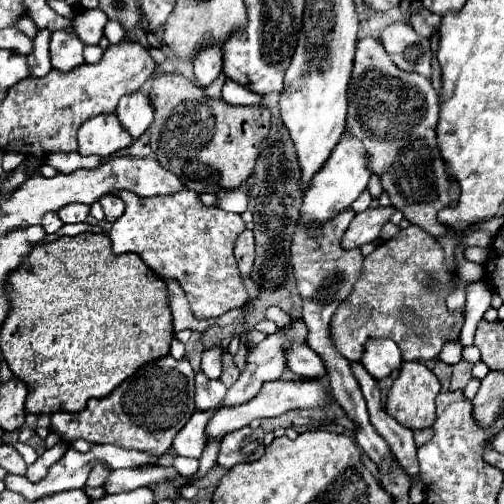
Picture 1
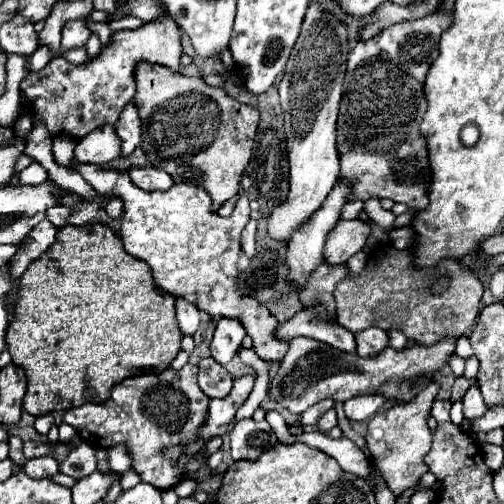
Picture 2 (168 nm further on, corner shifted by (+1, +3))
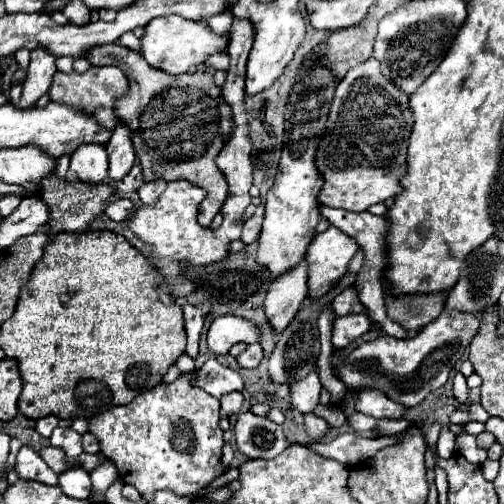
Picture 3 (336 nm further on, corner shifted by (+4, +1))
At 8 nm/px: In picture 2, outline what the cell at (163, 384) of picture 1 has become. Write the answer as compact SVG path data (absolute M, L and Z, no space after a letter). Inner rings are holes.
M186 364L178 372L168 368L158 374L158 384L134 384L132 378L126 378L114 386L112 396L104 404L82 404L66 410L64 422L74 426L78 436L94 448L124 444L142 481L158 490L170 490L206 464L206 458L202 456L206 444L198 440L196 430L202 426L202 420L206 420L208 404L210 398L198 386L198 366ZM170 446L180 446L182 456L190 456L182 470L178 470L176 460L166 460L162 456L162 450Z

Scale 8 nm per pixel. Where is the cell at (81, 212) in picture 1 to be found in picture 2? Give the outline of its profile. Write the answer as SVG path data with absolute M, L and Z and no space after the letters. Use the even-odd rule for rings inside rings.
M54 206L50 208L50 212L46 212L46 220L50 220L56 228L66 226L68 216L70 216L70 208L62 208L62 206Z

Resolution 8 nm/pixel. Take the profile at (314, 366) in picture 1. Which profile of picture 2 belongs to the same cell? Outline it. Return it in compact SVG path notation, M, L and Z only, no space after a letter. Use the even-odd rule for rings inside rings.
M74 164L74 170L78 170L98 194L114 194L122 198L124 214L120 238L126 252L150 266L156 286L176 298L188 300L210 316L228 316L240 320L248 330L248 336L254 340L256 348L252 350L258 358L266 362L278 362L284 358L288 344L272 336L272 330L278 326L276 318L258 300L242 296L236 286L240 234L250 220L246 194L240 194L234 212L228 218L222 218L210 212L212 200L208 192L189 182L175 183L166 192L144 192L130 182L128 174L116 170L100 170L94 164Z

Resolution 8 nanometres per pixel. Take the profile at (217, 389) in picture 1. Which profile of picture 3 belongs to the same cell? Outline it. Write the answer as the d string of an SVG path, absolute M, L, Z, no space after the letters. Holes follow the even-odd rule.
M209 358L199 368L195 384L215 398L221 398L223 394L229 394L235 390L243 390L243 378L229 366L219 364L215 358Z

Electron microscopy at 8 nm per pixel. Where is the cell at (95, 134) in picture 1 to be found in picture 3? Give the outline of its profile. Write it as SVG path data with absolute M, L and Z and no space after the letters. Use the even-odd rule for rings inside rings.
M81 144L71 154L71 170L81 182L103 182L107 178L109 162L103 144Z

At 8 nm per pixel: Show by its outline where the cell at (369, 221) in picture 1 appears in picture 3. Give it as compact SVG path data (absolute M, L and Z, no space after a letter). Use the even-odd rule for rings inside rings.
M335 226L317 234L305 254L309 266L309 294L323 294L335 278L341 278L357 250L359 244L355 238Z

